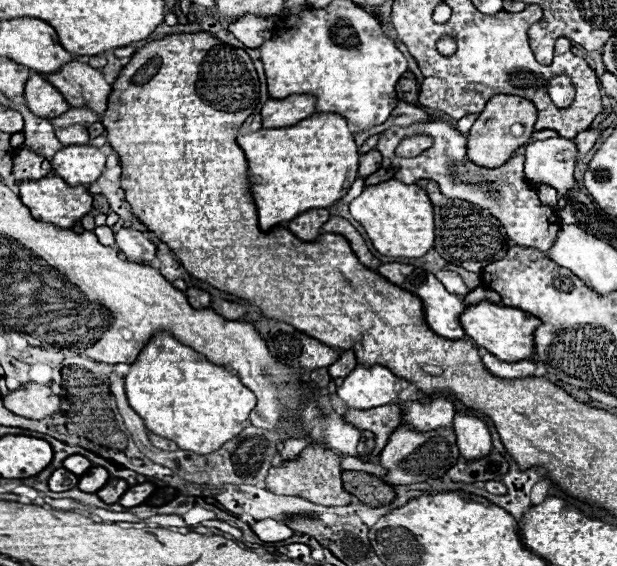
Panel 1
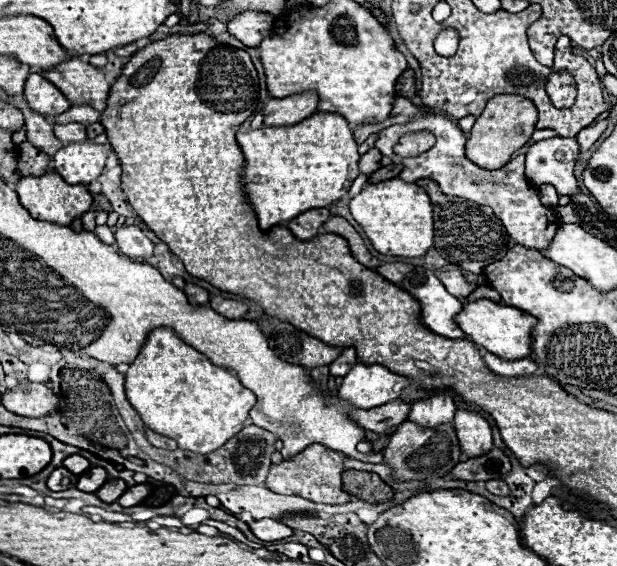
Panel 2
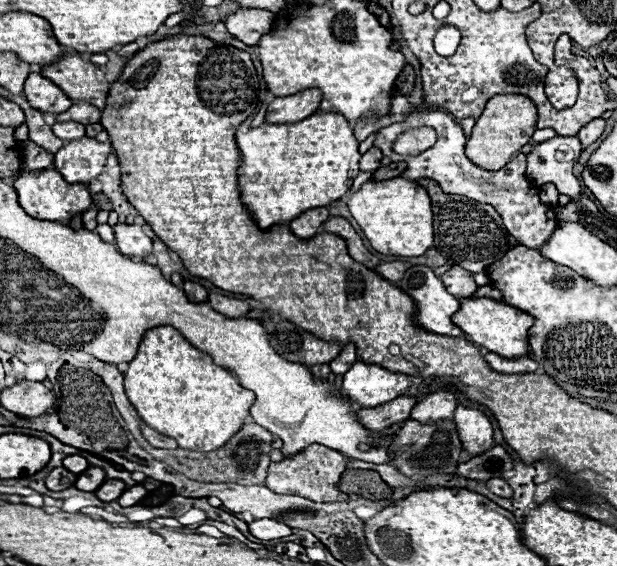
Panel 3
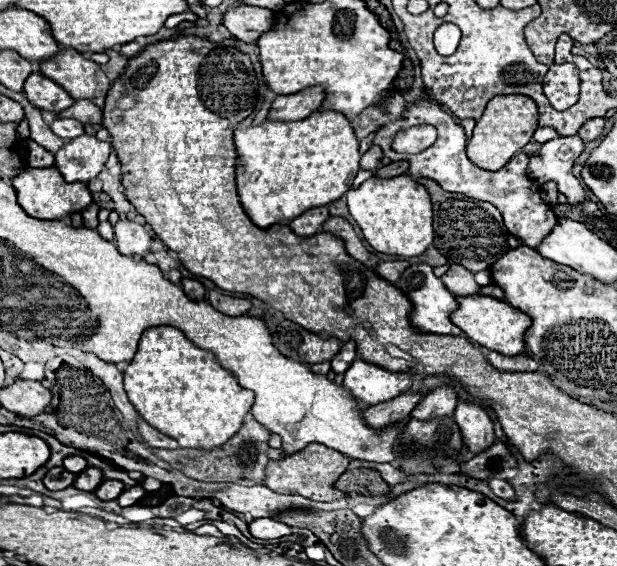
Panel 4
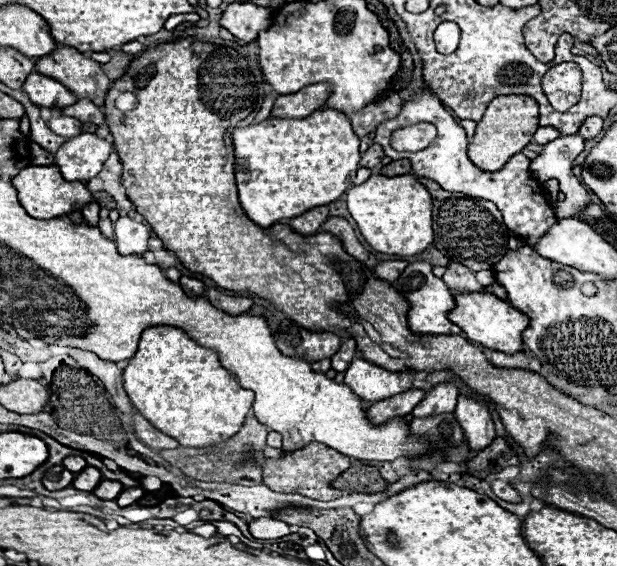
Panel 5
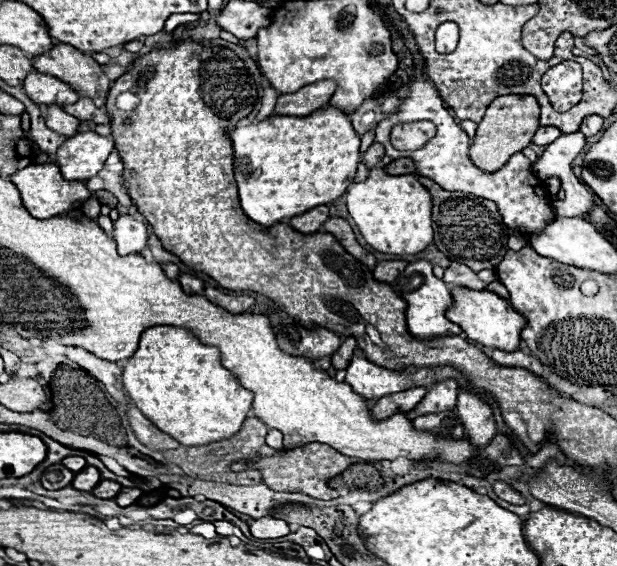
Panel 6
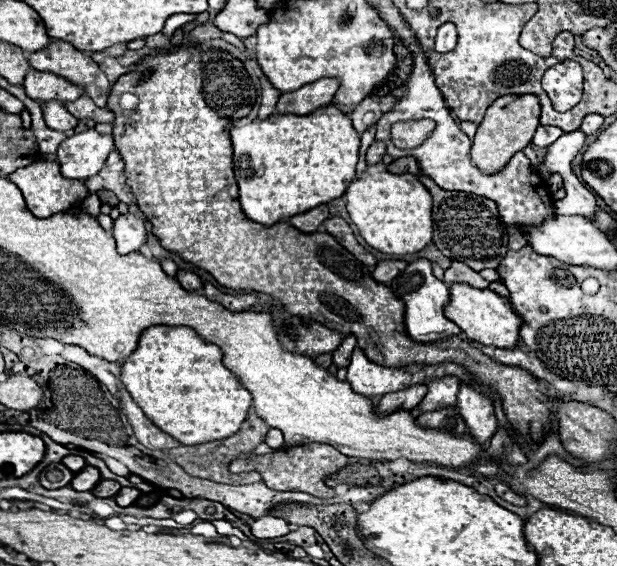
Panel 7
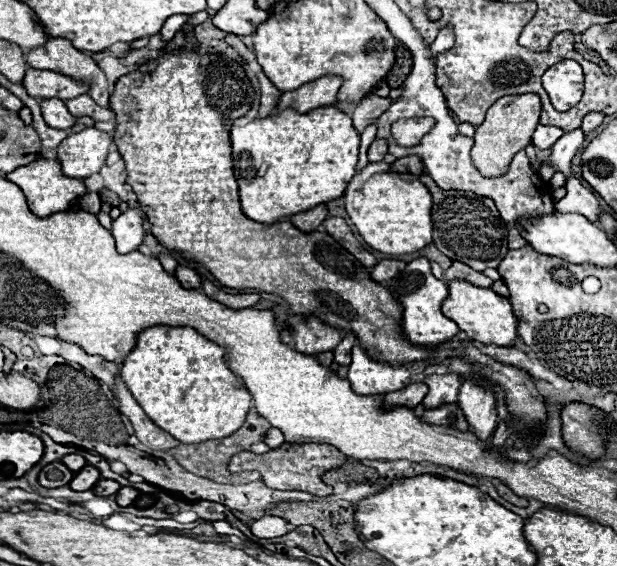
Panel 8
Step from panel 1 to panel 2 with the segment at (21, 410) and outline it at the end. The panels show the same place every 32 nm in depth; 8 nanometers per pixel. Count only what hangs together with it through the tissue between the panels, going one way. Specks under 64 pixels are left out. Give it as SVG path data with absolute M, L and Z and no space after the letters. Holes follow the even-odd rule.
M20 382L16 388L2 394L2 404L6 410L18 416L42 418L58 408L58 396L50 388L36 382Z

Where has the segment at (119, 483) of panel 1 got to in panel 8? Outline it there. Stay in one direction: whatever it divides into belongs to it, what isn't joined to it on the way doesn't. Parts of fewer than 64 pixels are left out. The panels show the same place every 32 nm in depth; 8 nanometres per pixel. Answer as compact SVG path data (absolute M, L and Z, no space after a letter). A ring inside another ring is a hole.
M98 480L92 488L96 496L110 496L110 494L116 494L118 490L120 490L120 484L114 480Z

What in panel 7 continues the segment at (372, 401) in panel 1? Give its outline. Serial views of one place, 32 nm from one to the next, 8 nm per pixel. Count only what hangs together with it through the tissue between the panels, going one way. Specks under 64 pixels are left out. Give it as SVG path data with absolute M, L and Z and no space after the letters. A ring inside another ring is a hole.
M354 348L346 380L350 382L356 394L372 398L372 396L384 396L388 392L398 392L408 388L412 384L410 376L420 370L422 368L416 366L410 368L380 366L376 362L370 362L360 348Z

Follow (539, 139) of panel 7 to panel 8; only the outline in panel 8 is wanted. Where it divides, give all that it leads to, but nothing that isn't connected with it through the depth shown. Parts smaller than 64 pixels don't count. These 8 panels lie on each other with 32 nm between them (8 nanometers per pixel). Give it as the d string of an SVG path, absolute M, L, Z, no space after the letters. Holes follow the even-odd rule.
M538 124L536 130L534 130L534 138L532 138L532 144L536 148L542 148L542 150L548 150L560 136L564 134L564 130L556 128L556 126L542 126Z

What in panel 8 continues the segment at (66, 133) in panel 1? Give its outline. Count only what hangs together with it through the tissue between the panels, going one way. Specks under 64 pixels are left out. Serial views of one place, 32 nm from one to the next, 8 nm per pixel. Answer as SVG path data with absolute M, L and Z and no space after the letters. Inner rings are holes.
M46 98L46 100L40 102L40 108L42 108L42 114L44 114L44 120L52 128L68 130L76 122L76 118L72 114L68 114L66 104L60 102L60 98Z

